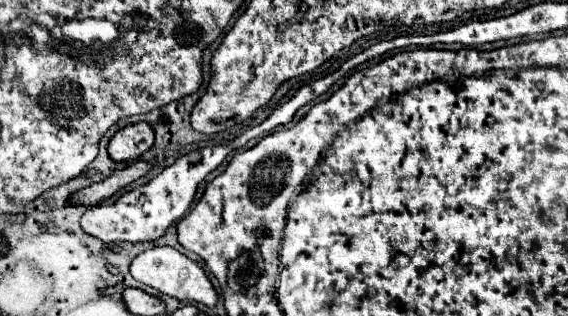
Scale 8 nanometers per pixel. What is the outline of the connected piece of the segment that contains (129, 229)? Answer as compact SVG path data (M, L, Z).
M309 85L301 87L291 101L287 101L285 105L281 105L279 109L275 109L261 125L257 125L255 129L249 129L247 133L243 133L241 137L237 137L235 141L227 143L227 145L215 145L215 147L205 147L205 149L197 149L197 151L189 151L187 155L179 157L171 167L165 167L155 179L151 179L147 185L143 187L137 187L129 193L125 193L123 197L119 197L119 201L115 201L113 205L95 205L95 207L89 207L83 217L81 217L81 227L85 233L105 241L105 243L111 243L111 241L155 241L159 239L167 227L175 221L179 221L193 197L195 197L195 187L207 177L207 173L211 173L213 169L217 169L225 157L233 151L233 149L239 149L243 147L249 139L253 137L263 137L265 133L273 131L275 127L279 125L287 125L291 123L295 111L299 107L303 107L305 103L309 103L313 99L313 89Z

